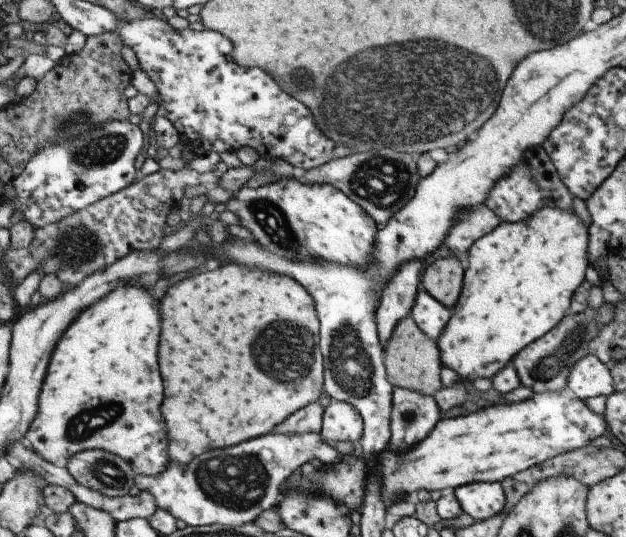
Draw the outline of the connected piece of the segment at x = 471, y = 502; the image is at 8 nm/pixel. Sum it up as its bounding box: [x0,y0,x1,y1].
[455,482,507,521]

